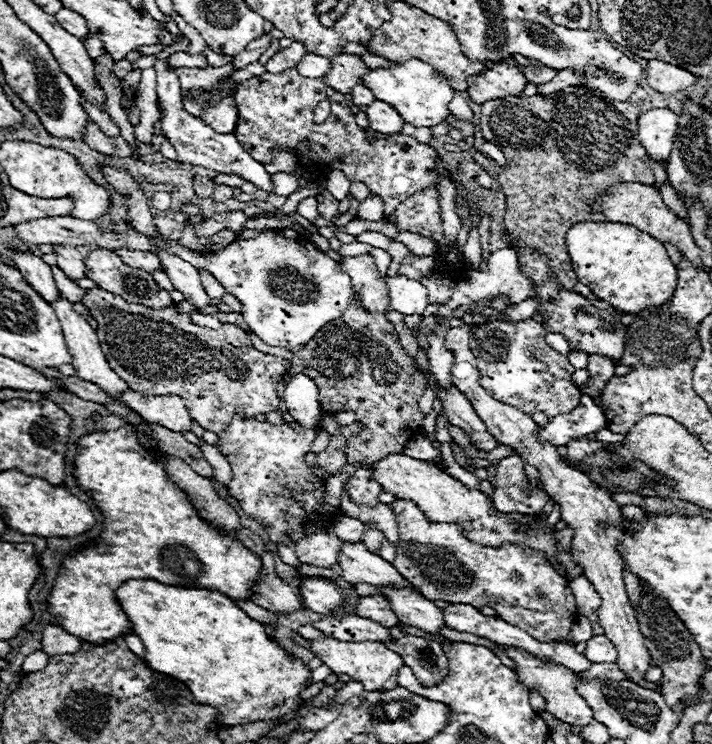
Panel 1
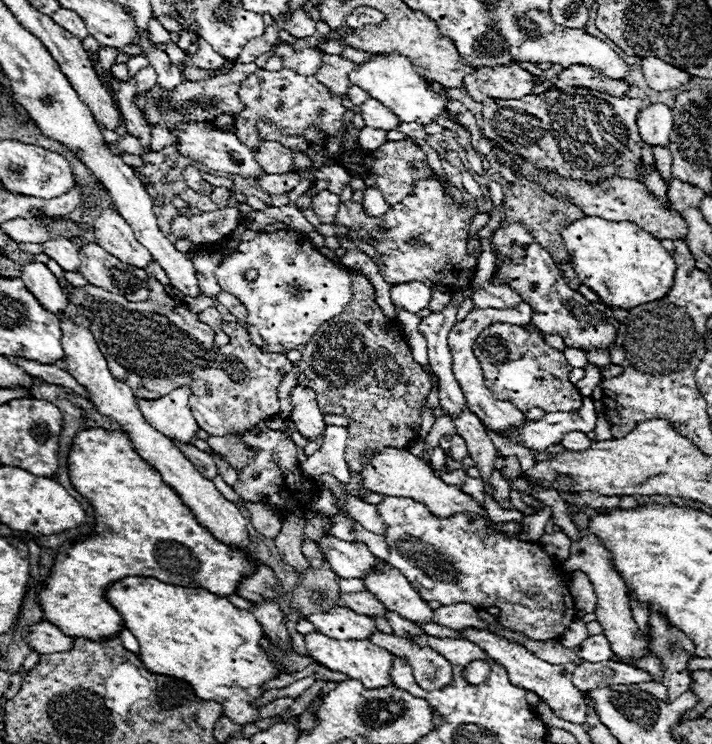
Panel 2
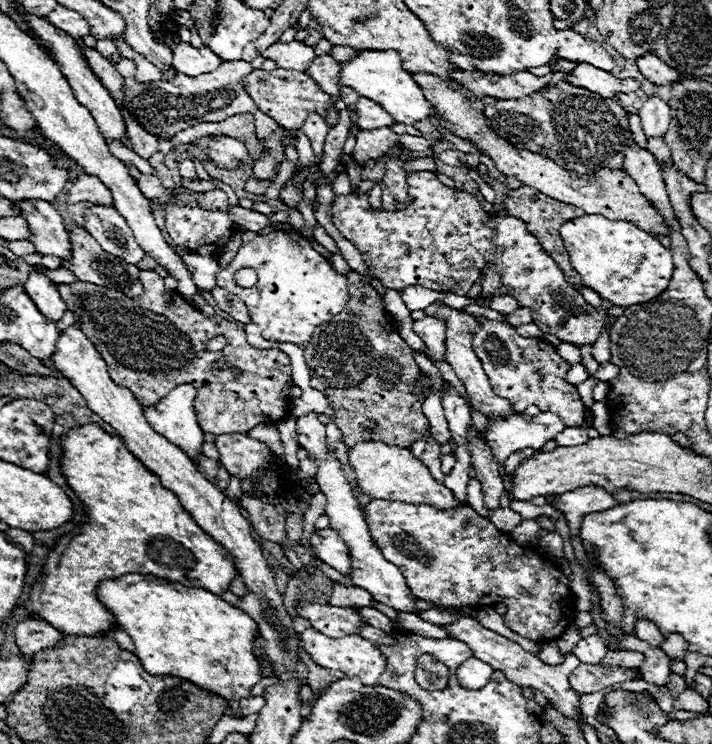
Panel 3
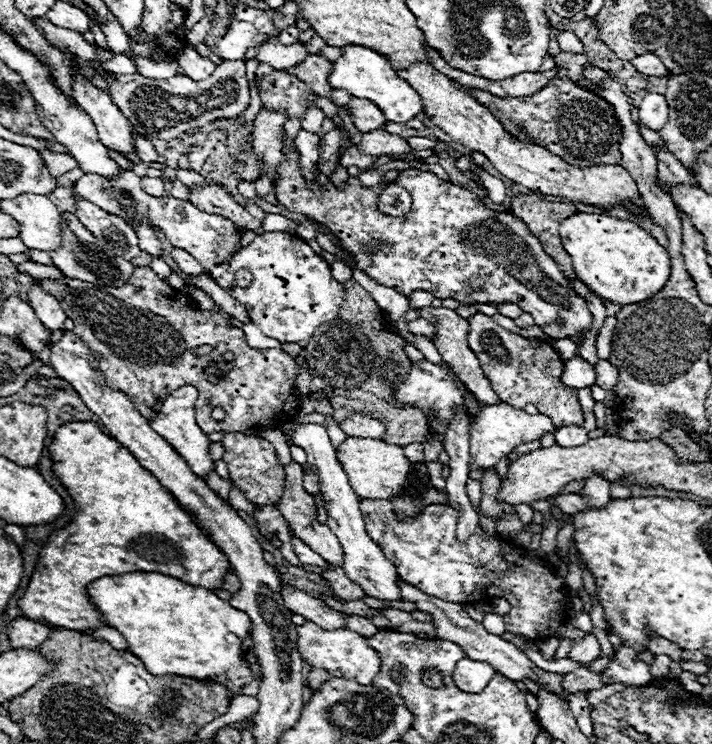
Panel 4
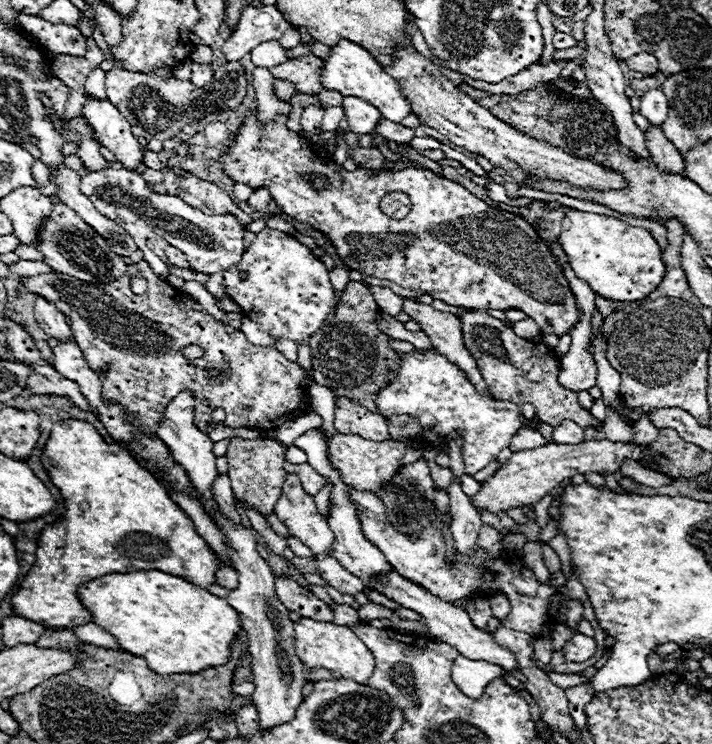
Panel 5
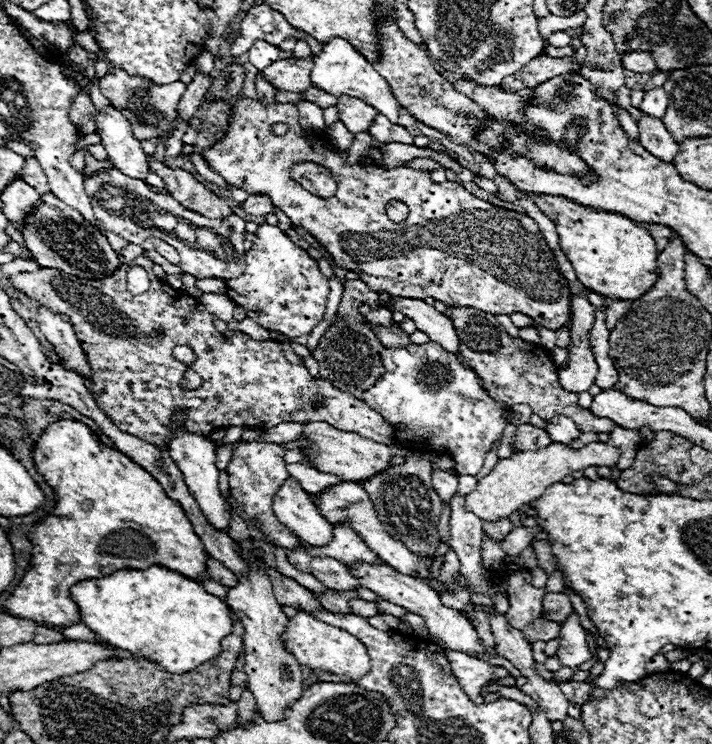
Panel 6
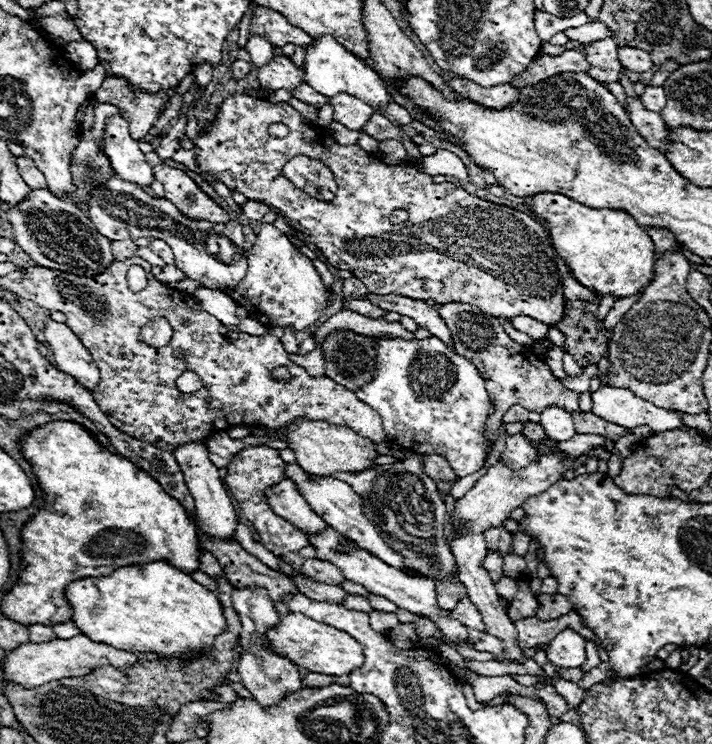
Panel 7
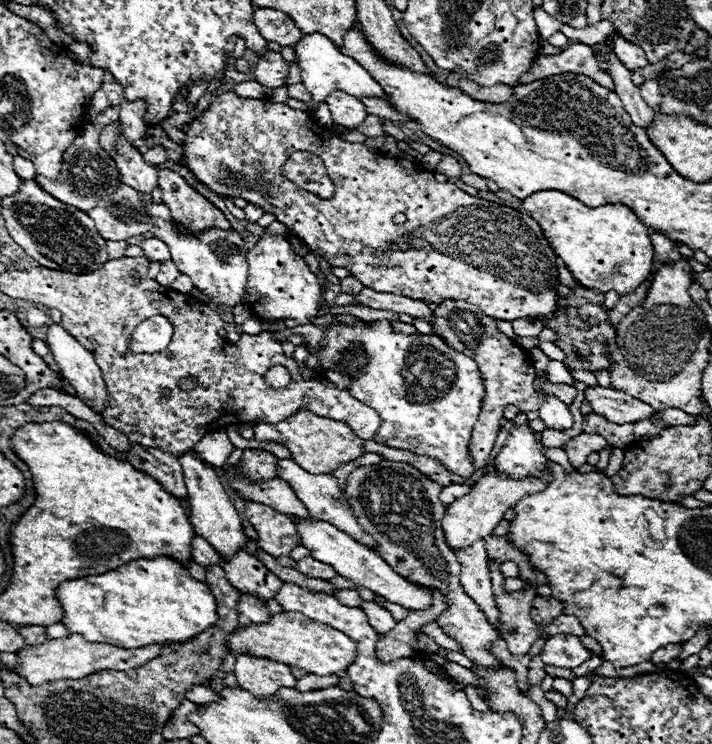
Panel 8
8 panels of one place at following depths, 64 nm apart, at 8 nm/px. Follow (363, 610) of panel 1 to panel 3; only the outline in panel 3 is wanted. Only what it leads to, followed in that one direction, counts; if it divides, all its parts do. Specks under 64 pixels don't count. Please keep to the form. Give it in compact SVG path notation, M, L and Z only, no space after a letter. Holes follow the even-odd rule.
M334 584L334 594L330 598L330 604L344 608L372 608L372 596L368 596L368 592L364 592L362 588L346 588Z

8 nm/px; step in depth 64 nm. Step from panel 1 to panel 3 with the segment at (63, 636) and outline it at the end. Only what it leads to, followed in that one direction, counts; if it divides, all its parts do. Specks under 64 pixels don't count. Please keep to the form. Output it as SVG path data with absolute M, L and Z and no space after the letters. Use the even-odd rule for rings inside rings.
M24 620L16 626L16 644L28 656L44 648L56 648L58 642L62 642L62 632L44 620Z

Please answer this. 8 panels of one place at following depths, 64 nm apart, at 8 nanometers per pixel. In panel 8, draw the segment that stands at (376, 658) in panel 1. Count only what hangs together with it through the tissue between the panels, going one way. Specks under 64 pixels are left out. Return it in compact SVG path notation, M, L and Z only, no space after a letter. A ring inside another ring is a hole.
M300 612L274 614L268 624L258 624L250 628L240 628L228 636L230 654L238 656L250 652L252 656L268 656L272 660L284 662L292 668L304 668L308 674L328 676L344 674L346 668L356 660L356 642L340 630L306 618Z

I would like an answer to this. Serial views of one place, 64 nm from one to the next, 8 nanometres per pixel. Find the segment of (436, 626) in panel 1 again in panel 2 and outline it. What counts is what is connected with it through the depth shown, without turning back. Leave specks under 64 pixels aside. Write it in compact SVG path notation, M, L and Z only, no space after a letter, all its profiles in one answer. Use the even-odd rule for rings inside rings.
M386 564L384 574L372 574L362 582L366 584L368 592L372 592L390 612L396 612L398 616L416 624L434 622L434 610L418 596L418 592L414 592L410 582L396 568Z

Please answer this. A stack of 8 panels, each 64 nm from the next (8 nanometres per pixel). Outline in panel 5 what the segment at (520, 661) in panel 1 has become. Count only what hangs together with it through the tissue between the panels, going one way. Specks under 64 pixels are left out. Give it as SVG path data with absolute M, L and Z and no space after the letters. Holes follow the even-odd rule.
M390 572L390 574L388 574L386 584L380 586L380 590L382 590L384 596L388 596L388 598L394 600L394 602L398 602L402 608L410 608L410 610L418 612L418 614L426 620L426 624L430 626L430 634L432 634L434 640L448 642L448 644L456 646L456 650L458 650L460 654L464 654L466 658L484 660L484 662L490 662L490 664L498 664L506 674L510 674L512 670L518 670L518 660L516 660L516 656L514 656L508 648L500 646L500 644L492 638L492 634L480 630L478 626L474 626L472 620L470 620L470 616L468 616L468 612L466 612L462 606L454 606L454 604L450 604L450 602L444 602L444 600L438 598L438 596L432 596L432 594L426 592L422 586L418 586L418 584L406 580L406 578L402 578L402 576L396 574L396 572Z

